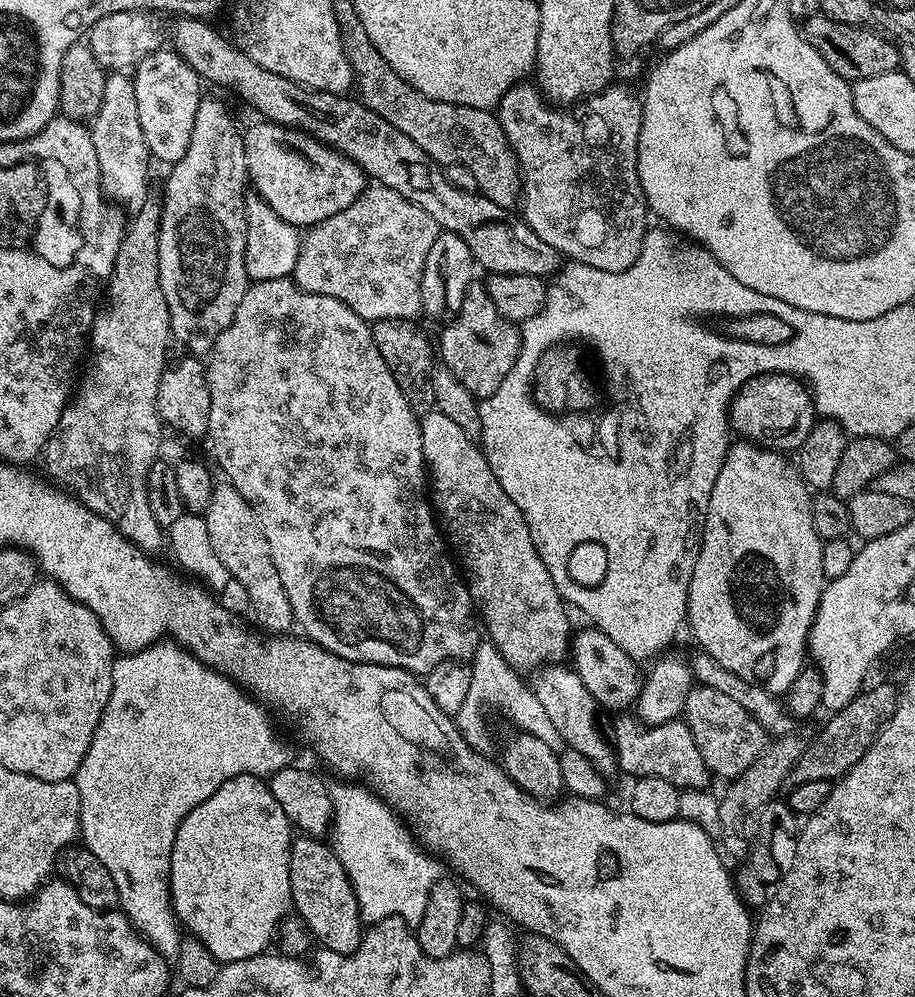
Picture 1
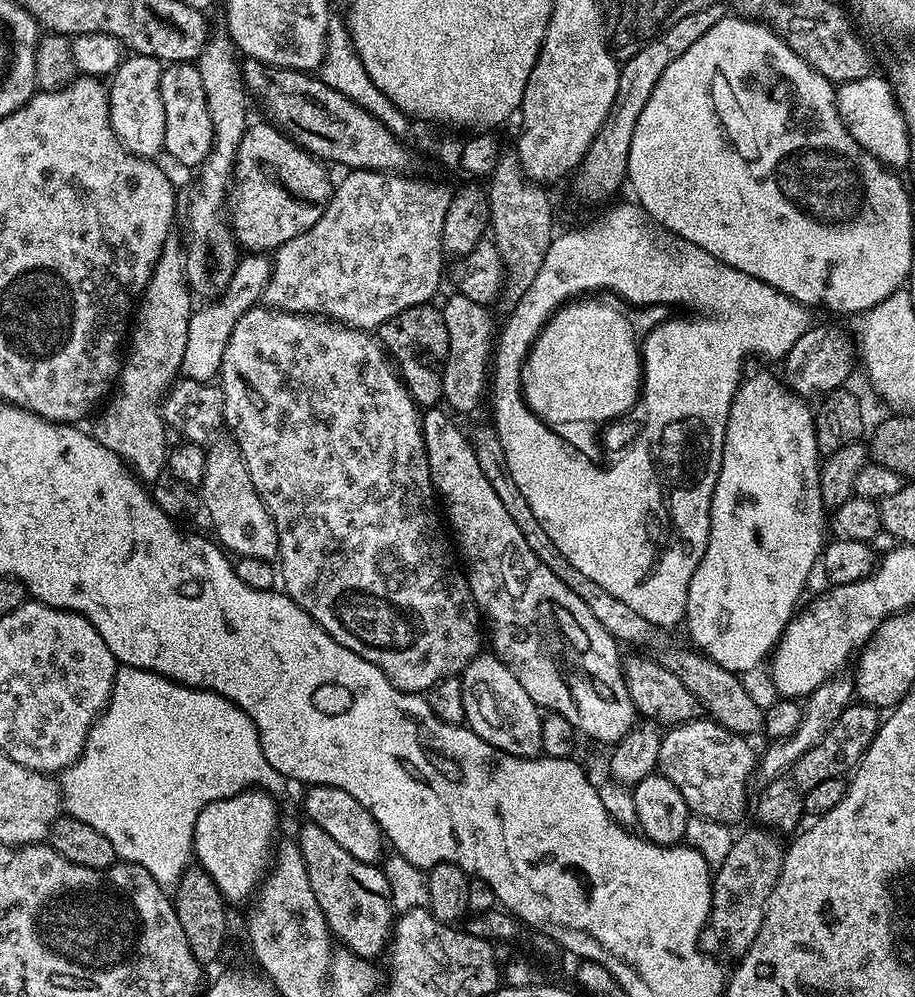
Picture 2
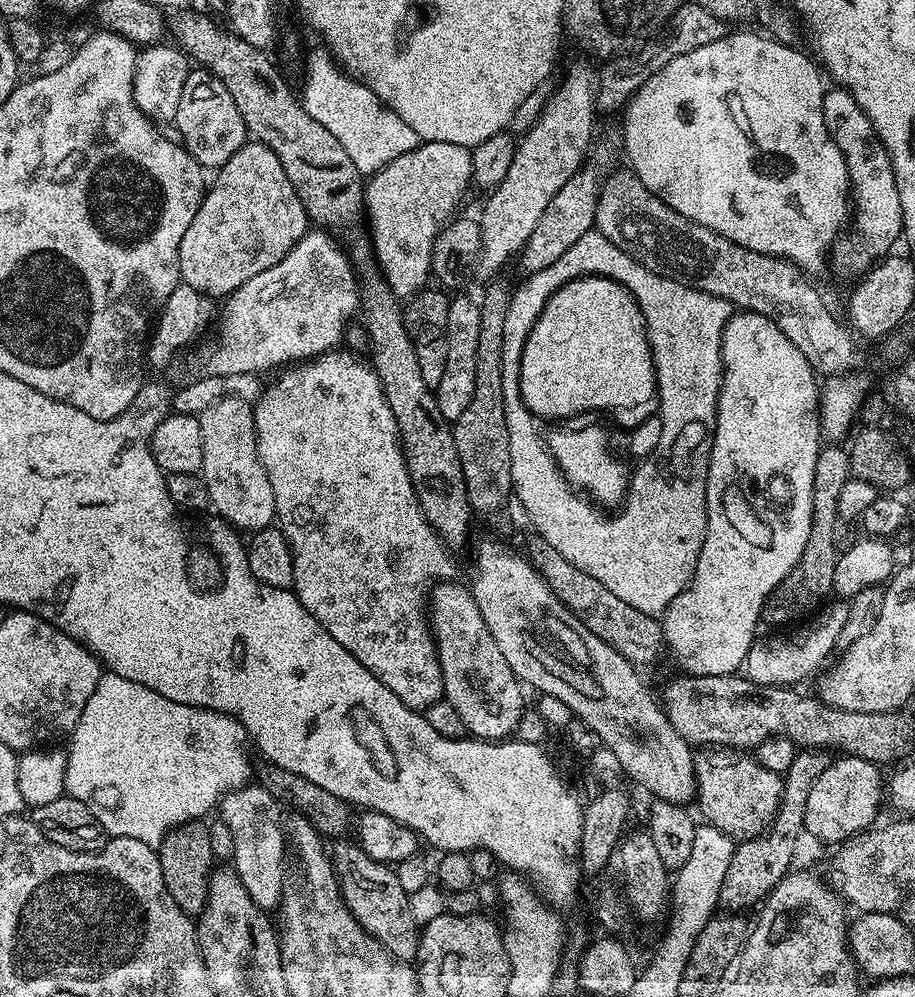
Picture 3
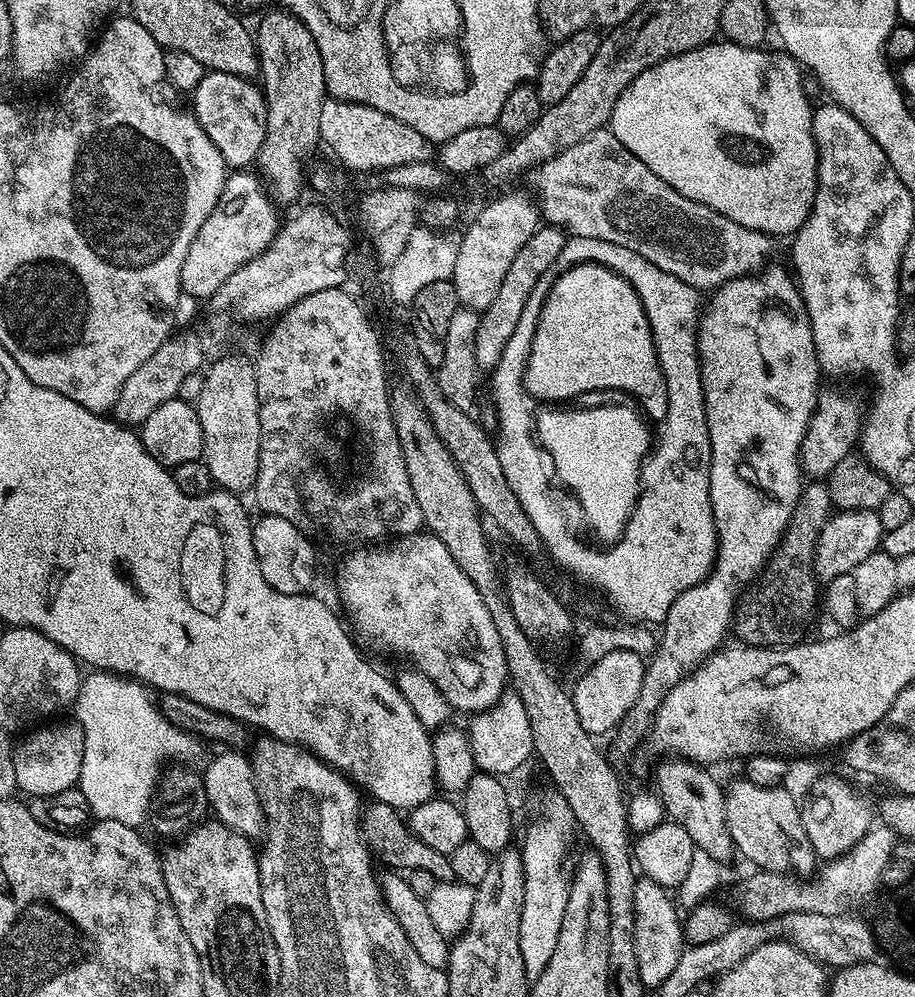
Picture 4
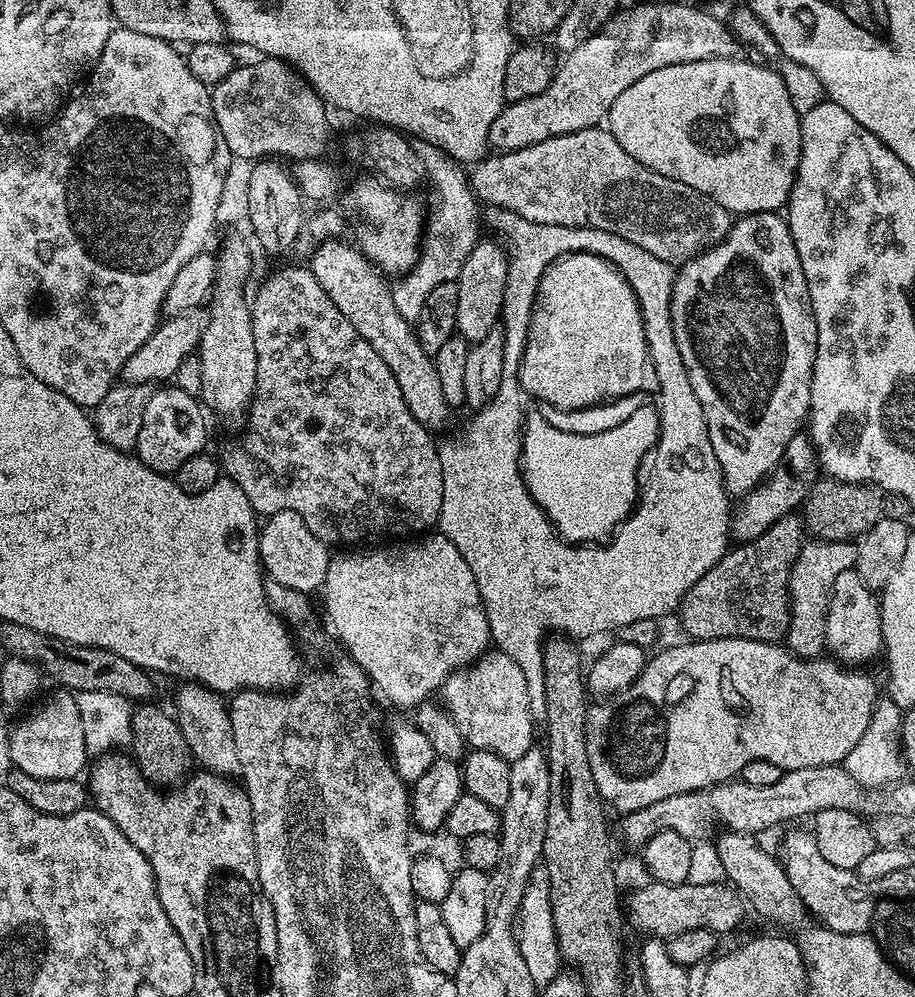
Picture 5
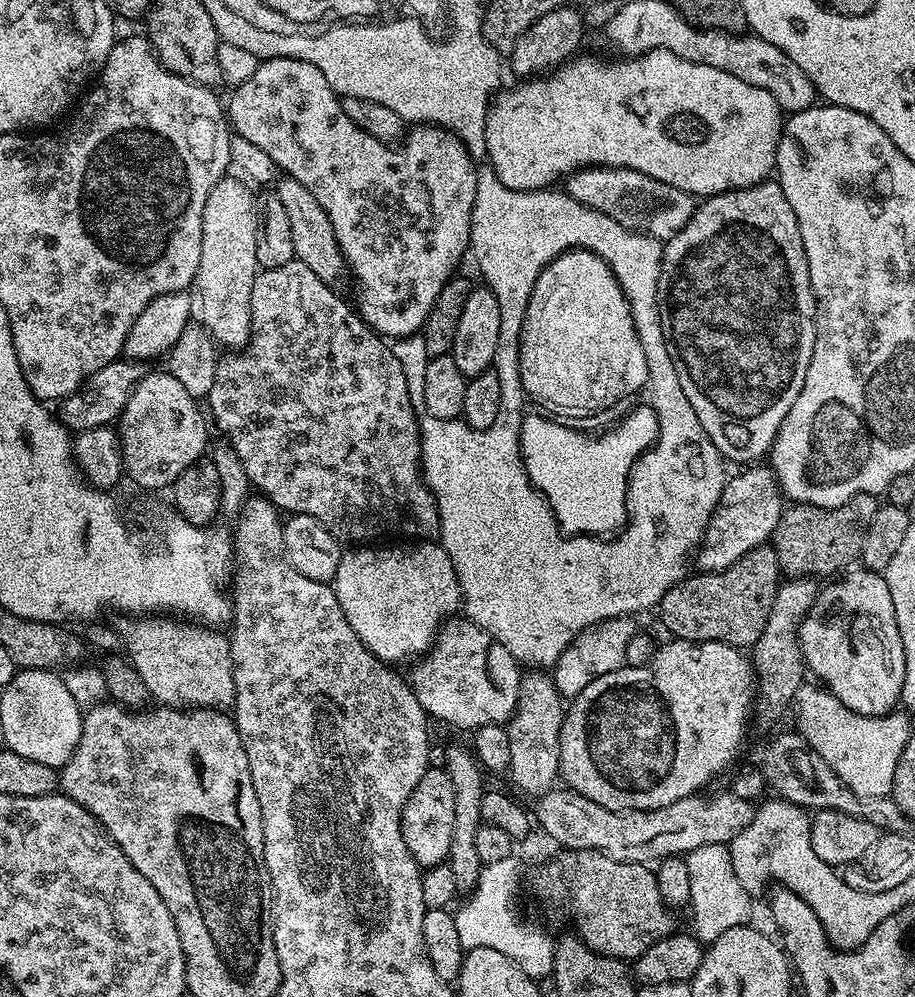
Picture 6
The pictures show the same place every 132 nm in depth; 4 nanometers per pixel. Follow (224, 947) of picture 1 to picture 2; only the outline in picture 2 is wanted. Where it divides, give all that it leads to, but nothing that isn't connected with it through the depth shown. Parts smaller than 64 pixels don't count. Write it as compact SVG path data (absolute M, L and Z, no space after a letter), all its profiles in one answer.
M245 790L238 794L234 794L230 798L222 798L218 802L210 802L206 807L204 807L202 814L198 814L198 822L194 826L194 838L192 839L192 850L194 853L195 863L199 865L199 867L203 868L206 874L210 874L210 878L216 883L216 886L220 891L220 895L229 905L240 904L244 899L247 901L249 897L259 889L270 867L270 861L274 856L274 843L272 844L272 839L276 836L276 804L277 801L273 799L273 797L269 796L267 791Z

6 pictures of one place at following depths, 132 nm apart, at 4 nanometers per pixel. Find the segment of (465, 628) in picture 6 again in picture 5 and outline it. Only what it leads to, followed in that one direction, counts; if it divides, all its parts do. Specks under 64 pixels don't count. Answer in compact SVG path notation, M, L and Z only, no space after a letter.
M489 650L475 664L461 668L445 678L438 693L444 709L454 718L454 726L462 730L462 738L469 749L481 748L498 754L506 761L517 760L534 747L532 729L534 723L530 714L530 694L526 694L526 678L514 658L499 650Z

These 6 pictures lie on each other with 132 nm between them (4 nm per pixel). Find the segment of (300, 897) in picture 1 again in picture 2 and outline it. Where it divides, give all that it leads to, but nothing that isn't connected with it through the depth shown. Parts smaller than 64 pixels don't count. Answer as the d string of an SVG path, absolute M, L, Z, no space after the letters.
M304 822L300 828L298 837L302 862L306 864L306 878L310 878L310 890L314 890L314 898L318 898L318 906L326 918L328 928L332 931L333 937L340 940L345 949L353 952L355 956L365 958L376 958L380 951L387 949L390 944L390 937L394 927L394 909L392 898L388 891L388 879L384 877L383 871L376 864L358 862L354 854L346 854L322 826L311 822Z

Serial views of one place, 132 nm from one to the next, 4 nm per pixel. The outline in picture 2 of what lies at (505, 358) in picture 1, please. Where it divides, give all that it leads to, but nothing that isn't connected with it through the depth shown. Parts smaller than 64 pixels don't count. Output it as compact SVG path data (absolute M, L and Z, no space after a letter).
M452 294L452 297L442 304L442 311L448 335L448 357L442 374L443 403L449 404L447 407L453 413L472 412L483 400L485 403L486 393L490 388L490 365L494 360L492 316L485 305L472 302L459 294Z

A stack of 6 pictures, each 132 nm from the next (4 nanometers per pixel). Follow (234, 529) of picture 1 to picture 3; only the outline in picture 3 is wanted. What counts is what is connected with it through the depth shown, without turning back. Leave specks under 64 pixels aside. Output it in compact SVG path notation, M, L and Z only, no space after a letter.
M225 394L210 410L199 415L202 426L202 466L200 472L206 490L211 511L216 511L221 521L227 522L237 530L252 528L259 530L269 527L275 521L274 490L270 490L270 482L266 478L266 470L258 458L256 449L256 427L252 414L253 405L248 404L240 396Z

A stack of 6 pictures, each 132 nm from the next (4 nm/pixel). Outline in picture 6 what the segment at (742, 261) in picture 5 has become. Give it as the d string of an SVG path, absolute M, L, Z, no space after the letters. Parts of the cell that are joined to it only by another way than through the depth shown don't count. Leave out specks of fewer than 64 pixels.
M769 178L749 188L733 188L731 192L720 192L716 196L701 199L684 227L667 237L663 245L656 301L660 307L660 325L668 353L674 362L674 370L678 370L678 382L682 382L682 390L690 406L694 406L694 414L698 414L698 422L702 422L702 430L706 430L710 442L714 442L725 461L732 463L733 460L740 464L736 466L748 466L759 461L756 460L759 456L767 457L790 406L794 406L806 382L816 341L816 295L810 282L806 250L802 246L802 234L798 230L794 210L790 210L790 202L786 202L786 194L780 189L779 183Z

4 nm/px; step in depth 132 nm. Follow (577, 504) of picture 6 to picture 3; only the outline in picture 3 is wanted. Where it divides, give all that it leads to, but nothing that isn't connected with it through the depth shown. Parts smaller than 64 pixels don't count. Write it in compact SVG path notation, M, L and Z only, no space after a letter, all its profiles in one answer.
M600 427L554 430L547 433L546 443L569 484L577 489L582 488L581 491L603 507L617 507L624 502L630 483L628 469L612 454L606 434Z

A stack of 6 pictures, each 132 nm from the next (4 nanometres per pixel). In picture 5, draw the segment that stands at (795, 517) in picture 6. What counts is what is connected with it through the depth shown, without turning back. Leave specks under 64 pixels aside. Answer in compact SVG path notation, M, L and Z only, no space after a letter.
M817 479L802 505L807 531L818 540L852 542L884 517L884 492L875 484L847 484L844 480Z

